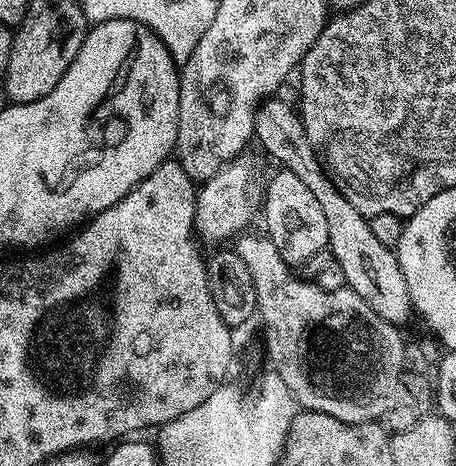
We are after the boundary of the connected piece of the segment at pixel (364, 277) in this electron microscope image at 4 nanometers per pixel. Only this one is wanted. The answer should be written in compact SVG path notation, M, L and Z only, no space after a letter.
M270 97L257 109L253 133L256 142L261 142L262 149L277 165L295 173L295 177L299 177L299 181L303 181L303 185L307 185L307 189L311 189L311 194L319 201L323 218L329 226L328 250L343 267L350 289L359 293L359 297L363 297L363 301L367 301L367 305L371 305L371 309L375 309L385 323L402 325L409 318L414 318L411 293L407 293L407 280L403 278L403 269L399 269L396 250L378 241L375 233L371 233L367 216L359 213L359 209L355 209L355 205L351 205L351 201L339 193L333 176L325 170L324 162L307 137L304 120L298 114L296 116L292 107L284 103L281 97Z

